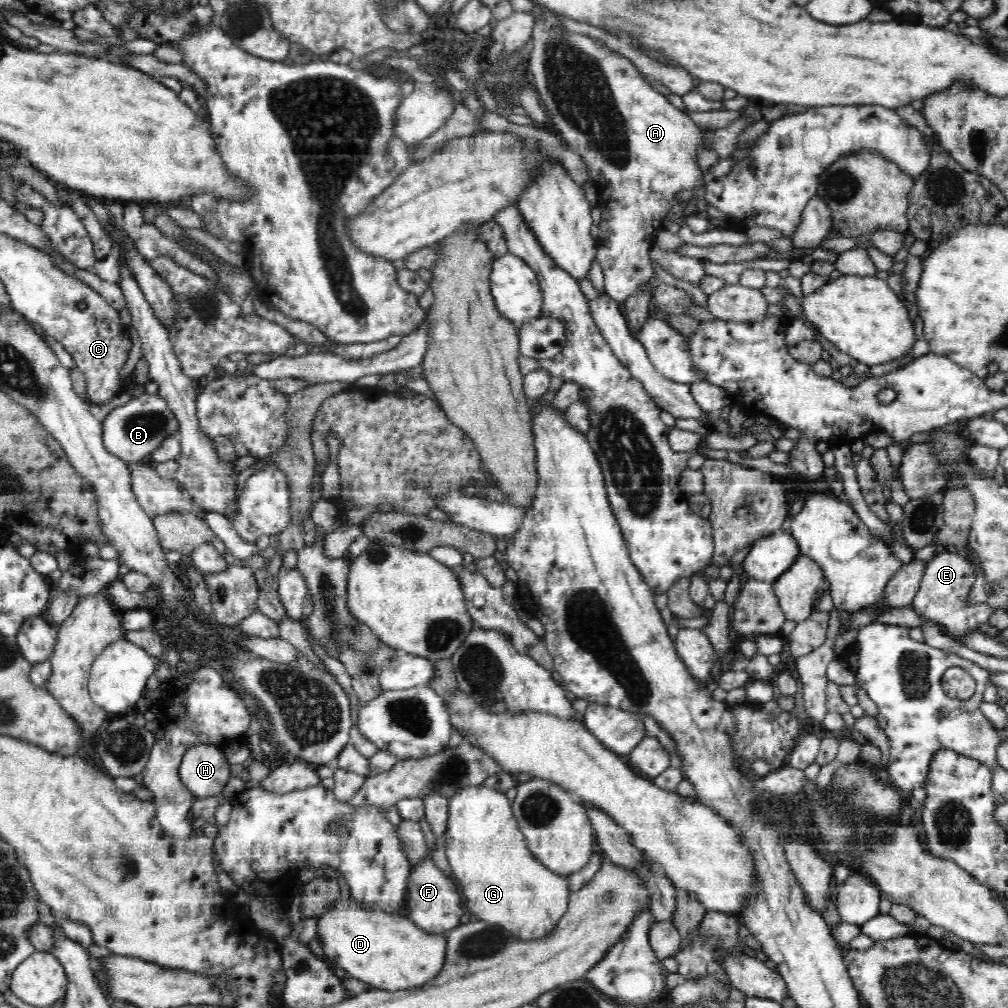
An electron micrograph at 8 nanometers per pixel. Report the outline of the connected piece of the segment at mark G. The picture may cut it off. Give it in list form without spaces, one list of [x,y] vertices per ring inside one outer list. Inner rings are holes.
[[[466,786],[457,790],[449,799],[449,827],[445,834],[446,855],[452,869],[451,877],[460,882],[461,895],[466,900],[466,908],[478,921],[490,925],[510,928],[518,938],[531,940],[546,937],[567,911],[569,904],[569,884],[562,876],[546,868],[530,853],[525,834],[514,817],[510,800],[501,790],[484,786]]]

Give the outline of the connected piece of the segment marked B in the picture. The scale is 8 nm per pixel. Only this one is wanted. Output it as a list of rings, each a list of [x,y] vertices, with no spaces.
[[[143,393],[132,397],[122,406],[110,411],[103,422],[103,440],[110,454],[128,462],[149,461],[151,455],[164,443],[167,436],[179,432],[178,419],[170,411],[166,399],[159,398],[158,393]]]

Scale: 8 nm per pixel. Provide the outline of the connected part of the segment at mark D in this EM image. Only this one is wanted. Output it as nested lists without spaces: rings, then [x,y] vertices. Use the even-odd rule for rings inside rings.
[[[338,897],[318,920],[318,934],[324,946],[324,957],[334,960],[351,977],[366,982],[372,988],[390,992],[402,988],[418,988],[438,976],[446,956],[443,934],[426,933],[404,912],[360,908],[356,899]]]

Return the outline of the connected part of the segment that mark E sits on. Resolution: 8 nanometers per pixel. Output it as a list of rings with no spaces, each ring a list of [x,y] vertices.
[[[950,552],[935,553],[926,561],[926,570],[921,577],[921,584],[918,593],[913,598],[912,608],[920,615],[928,617],[931,621],[938,623],[939,629],[946,628],[954,636],[962,636],[970,630],[978,630],[980,624],[988,622],[992,616],[993,605],[982,606],[968,603],[969,592],[974,586],[975,568],[968,560],[964,560],[958,554]]]

